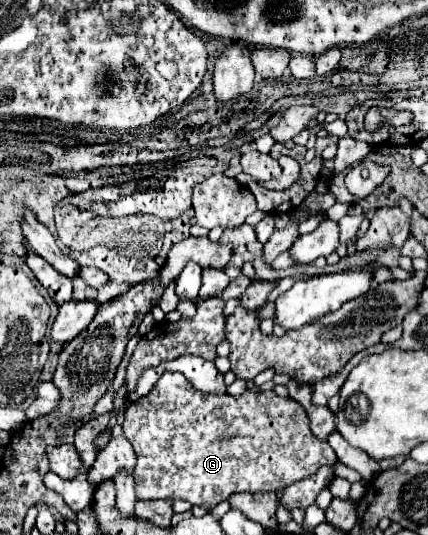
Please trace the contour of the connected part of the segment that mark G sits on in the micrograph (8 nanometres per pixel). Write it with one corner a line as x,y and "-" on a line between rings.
163,373
157,385
153,385
145,397
125,411
123,435
137,455
137,467
133,473
137,499
183,499
191,505
203,507
205,511
229,499
233,493
277,491
313,475
323,465
337,463
337,455
331,445
311,433
309,417
297,401
283,399
273,391
245,391
241,397
203,395
193,389
181,373

